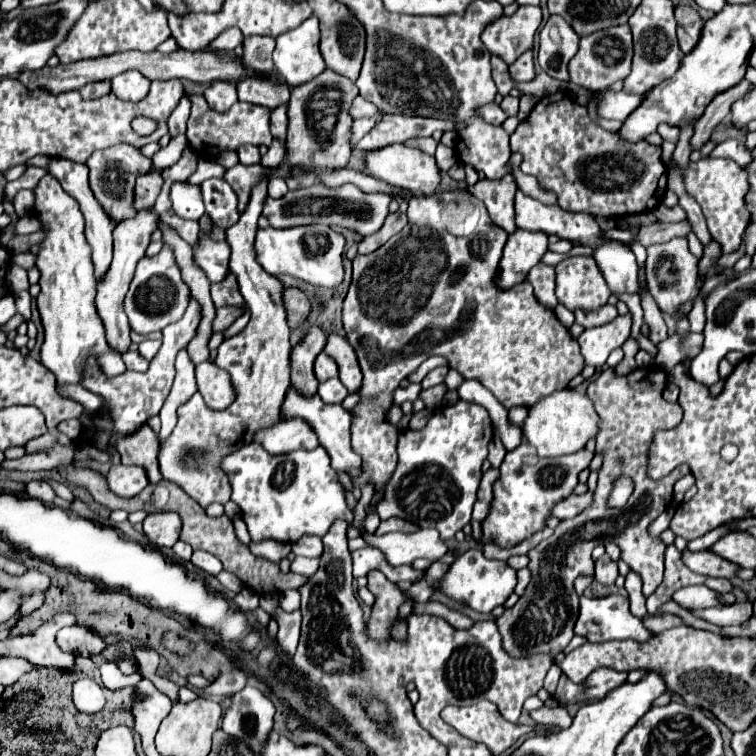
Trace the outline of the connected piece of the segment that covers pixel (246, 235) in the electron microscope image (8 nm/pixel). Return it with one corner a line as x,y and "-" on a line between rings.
263,178
263,182
251,190
249,204
239,222
235,222
231,230
225,230
225,240
231,248
229,272
237,276
239,290
245,298
247,310
251,312
249,324
237,336
225,340
219,346
219,354
215,358
215,364
231,374
237,398
225,410
211,410
207,404
203,404
201,394
193,394
191,400
179,408
179,422
159,452
159,468
163,478
181,486
203,508
211,502
229,502
231,486
227,482
227,476
219,470
223,456
227,456
231,450
237,450
239,446
253,442
257,430
277,424
283,398
291,386
291,344
287,316
281,302
283,284
279,278
267,274
259,266
253,246
257,220
261,216
265,198
267,178

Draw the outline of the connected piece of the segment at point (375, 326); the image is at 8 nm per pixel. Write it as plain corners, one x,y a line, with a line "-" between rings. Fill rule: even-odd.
437,194
412,197
408,201
405,232
402,231
397,238
393,236
373,254
357,256
353,260
353,280
343,302
343,326
363,370
363,386
359,390
363,402
353,410
351,426
353,450
363,458
363,476
353,482
357,488
365,486
365,482
373,482
375,488
383,488
389,482
391,472
397,466
395,450
399,430
385,422
383,416
391,408
391,394
399,382
413,374
429,356
445,356
451,368
455,368
465,380
479,380
507,410
515,406
529,408
539,398
555,390
565,390
569,382
585,368
577,338
573,338
571,332
557,320
551,308
537,302
529,282
517,284
509,290
497,286
497,268
507,242
507,232
495,226
483,208
477,232
473,236
451,236
441,226
443,204
434,206
428,203
442,201
443,198
-
411,230
421,230
417,232
421,236
431,236
437,232
439,238
403,238
411,236

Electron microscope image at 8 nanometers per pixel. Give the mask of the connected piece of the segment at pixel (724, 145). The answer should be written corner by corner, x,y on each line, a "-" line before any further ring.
725,140
721,142
713,152
711,156
727,156
731,160
735,160
741,168
747,168
751,164
751,152
745,148
743,142
739,140

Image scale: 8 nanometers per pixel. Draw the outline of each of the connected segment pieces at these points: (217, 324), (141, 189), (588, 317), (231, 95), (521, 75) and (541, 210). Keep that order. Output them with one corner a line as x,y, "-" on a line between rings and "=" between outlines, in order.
231,306
219,308
219,310
217,310
217,316
215,316
215,320
213,320
213,334
227,330
227,328
235,322
235,318
239,318
241,314
243,314
241,308
231,308
=
151,170
147,174
141,174
137,178
137,186
135,186
135,210
141,208
153,208
159,192
163,186
163,178
161,172
=
605,304
605,306
601,306
599,310
589,310
589,312
585,312
585,310
575,310
575,322
581,324
583,328
603,326
603,324
611,322
615,316
617,316
617,310
615,310
615,306
611,306
611,304
=
213,82
203,92
203,96
207,98
207,104
217,112
225,112
237,102
237,90
231,82
=
527,50
527,54
521,54
511,66
509,66
511,78
515,82
531,82
535,78
535,68
533,68
533,50
=
521,190
515,194
515,214
519,218
517,226
523,230
541,230
545,234
575,240
591,248
597,248
605,242
601,240
601,228
591,214
577,214
563,210
557,204
543,204
525,196

